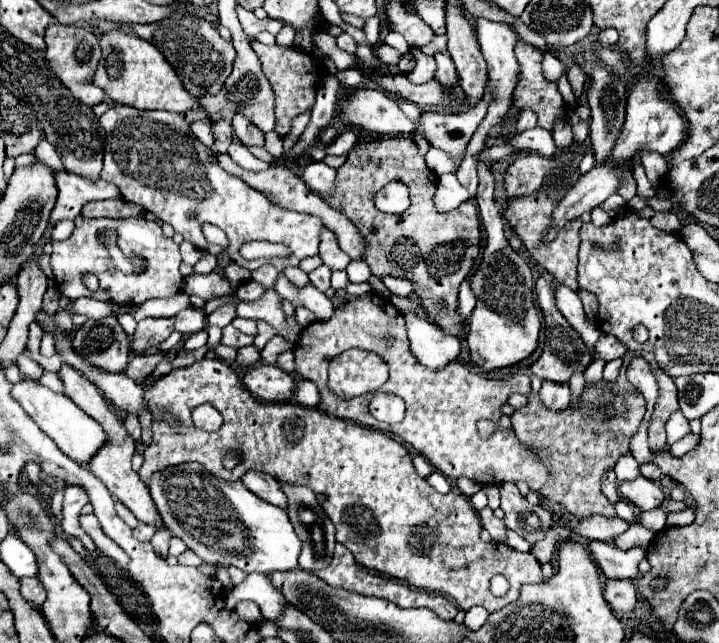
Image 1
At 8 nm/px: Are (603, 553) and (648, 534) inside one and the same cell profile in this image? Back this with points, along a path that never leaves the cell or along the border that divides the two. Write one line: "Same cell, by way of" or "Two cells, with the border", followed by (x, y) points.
Two cells, with the border (614, 545), (623, 550), (630, 550), (634, 547), (641, 547), (642, 549), (646, 550)

